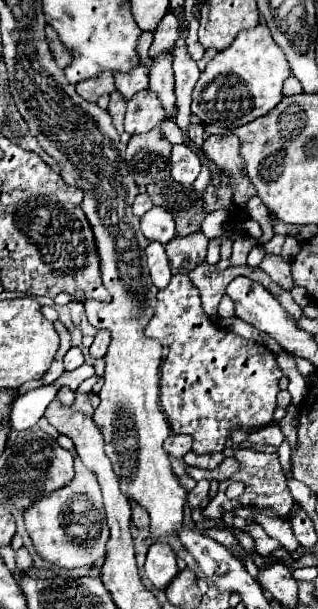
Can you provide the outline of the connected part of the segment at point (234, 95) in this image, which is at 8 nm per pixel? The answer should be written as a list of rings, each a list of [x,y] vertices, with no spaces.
[[[257,25],[249,31],[239,31],[231,47],[219,51],[201,71],[201,77],[193,89],[191,113],[205,125],[217,125],[223,129],[241,127],[263,115],[267,115],[279,101],[285,79],[291,75],[289,63],[281,47],[273,41],[265,25]]]

